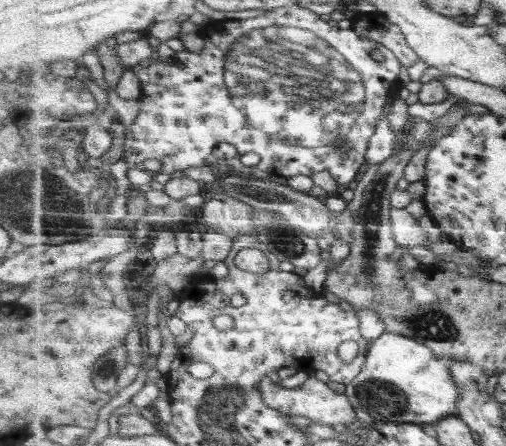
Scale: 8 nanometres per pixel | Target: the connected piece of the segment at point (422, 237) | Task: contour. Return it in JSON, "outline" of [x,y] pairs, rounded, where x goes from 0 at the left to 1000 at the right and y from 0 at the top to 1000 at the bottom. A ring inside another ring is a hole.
{"outline":[[[777,466],[773,471],[773,498],[777,498],[777,520],[781,536],[791,552],[820,554],[848,549],[848,525],[830,509],[830,498],[820,491],[802,469]]]}

